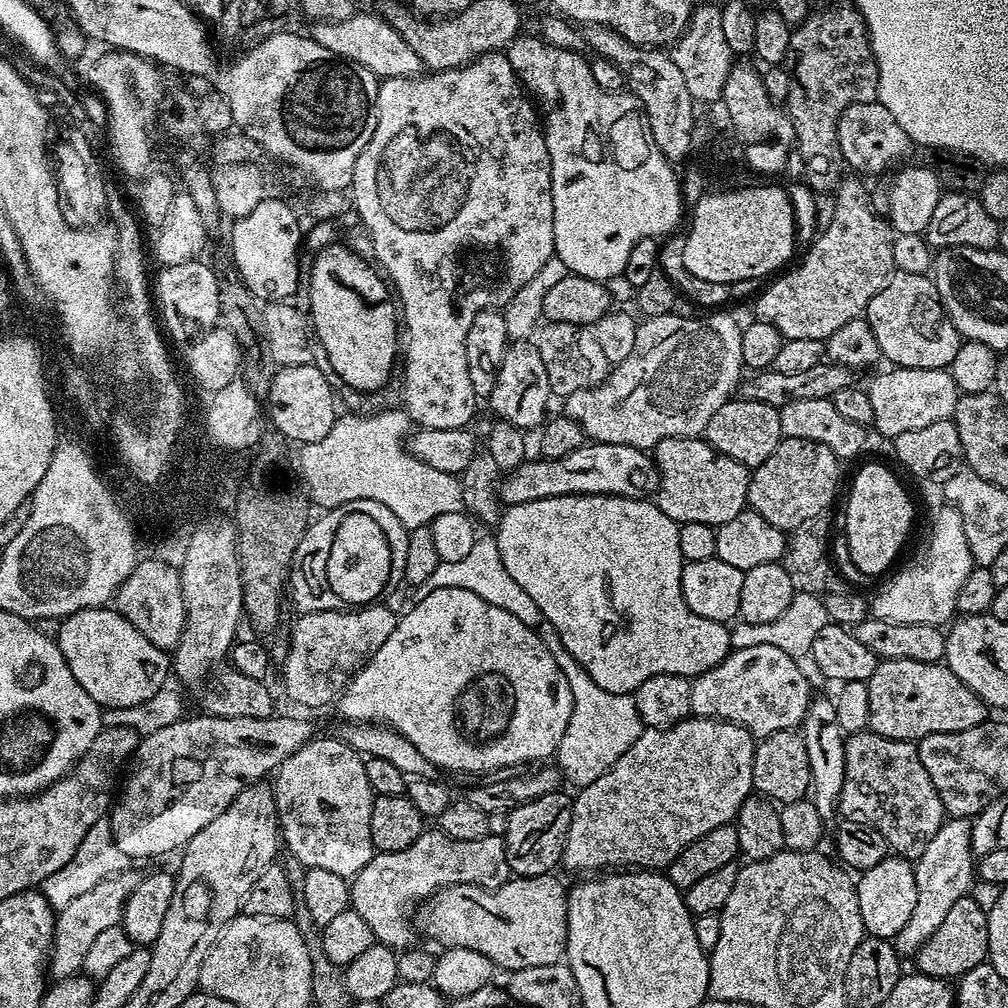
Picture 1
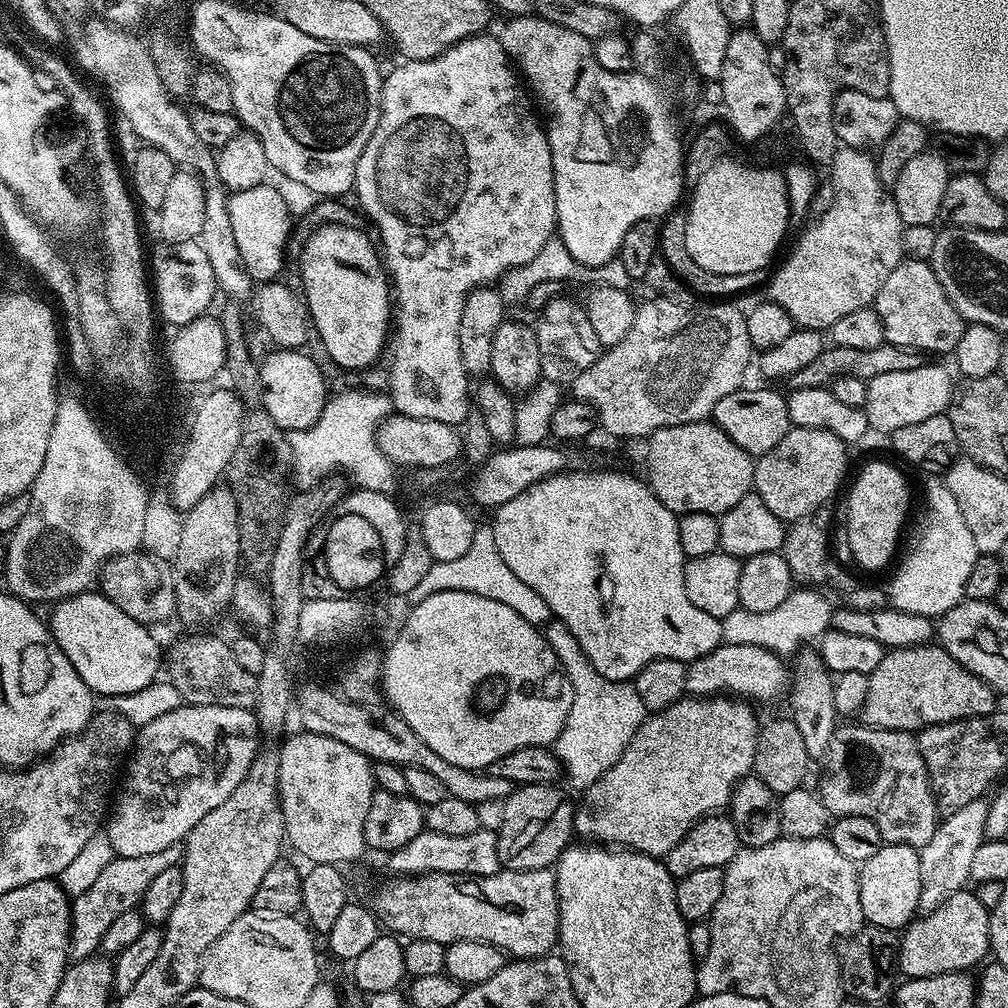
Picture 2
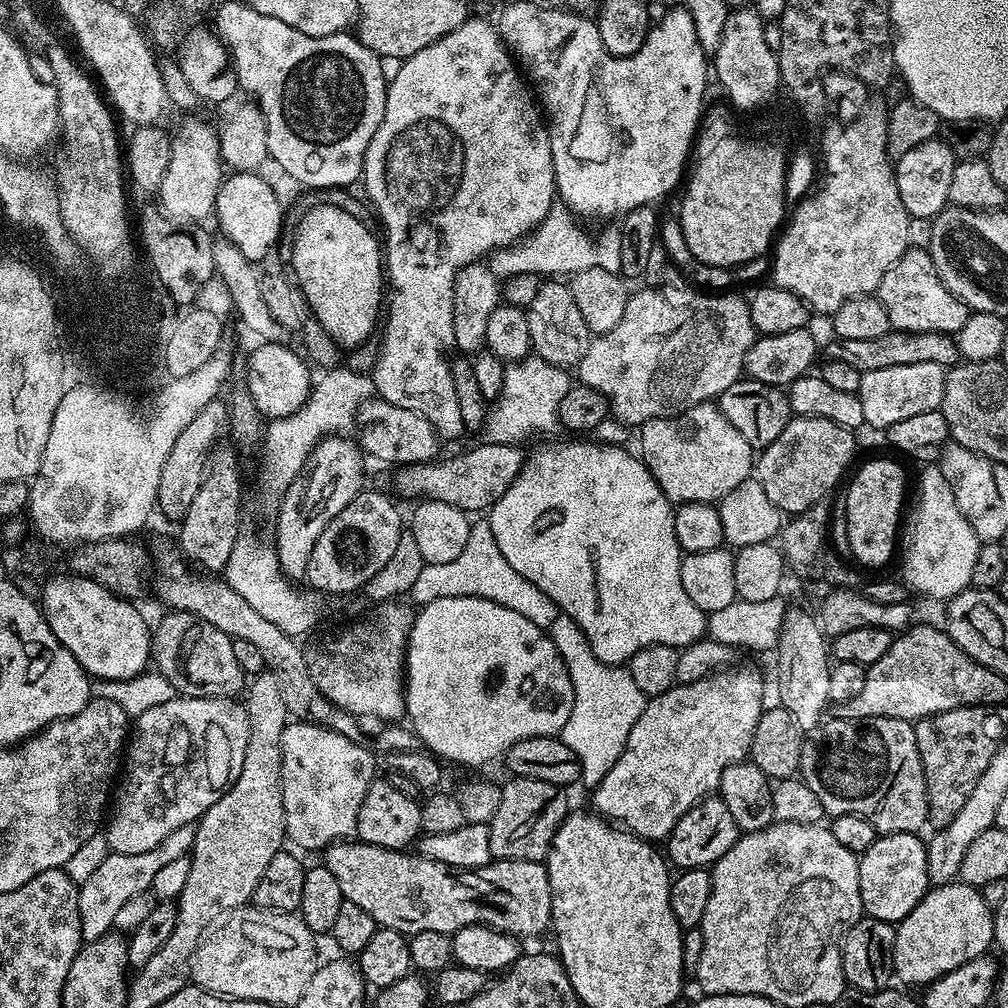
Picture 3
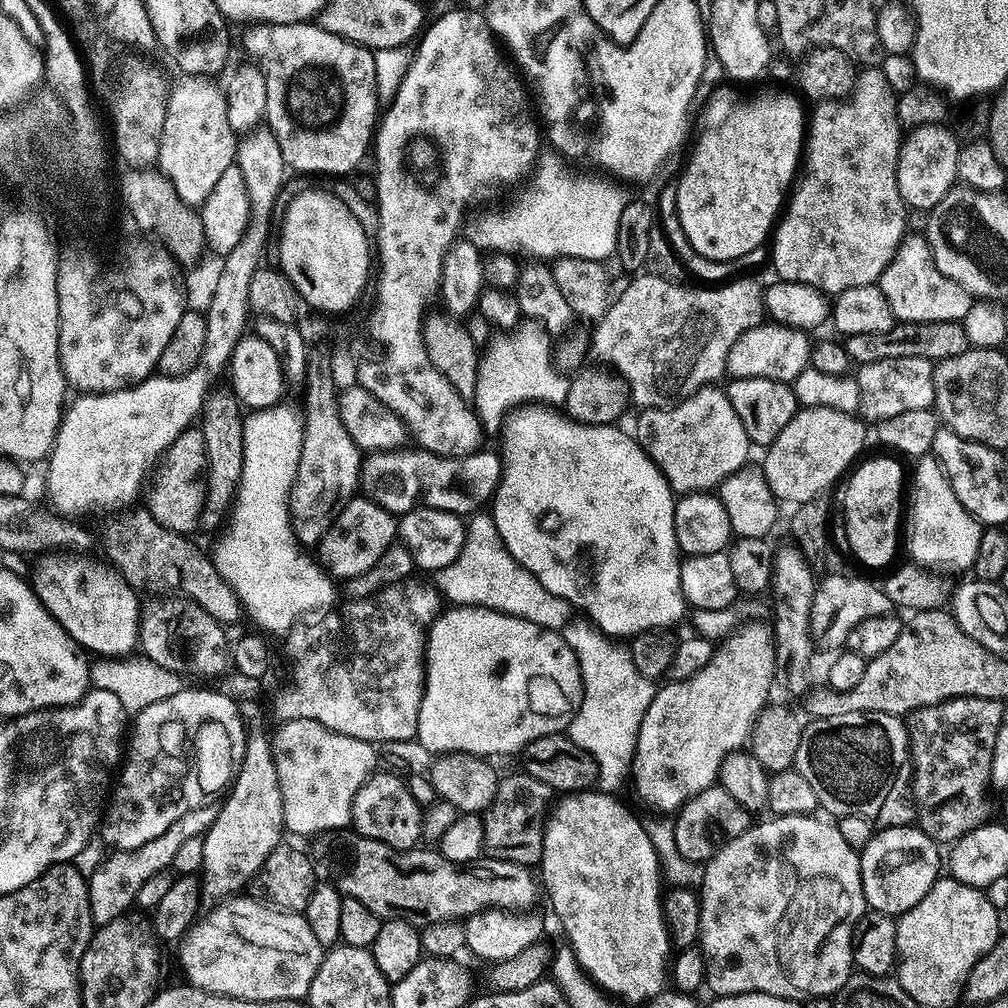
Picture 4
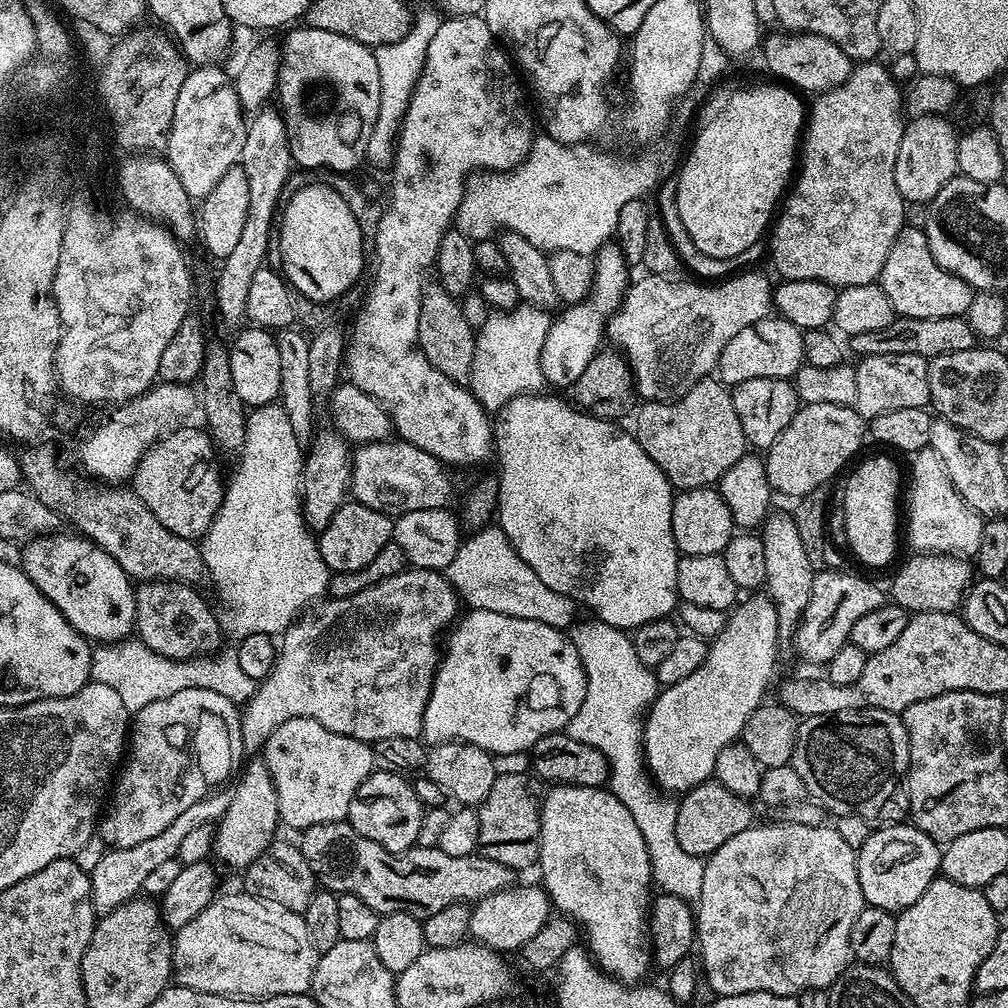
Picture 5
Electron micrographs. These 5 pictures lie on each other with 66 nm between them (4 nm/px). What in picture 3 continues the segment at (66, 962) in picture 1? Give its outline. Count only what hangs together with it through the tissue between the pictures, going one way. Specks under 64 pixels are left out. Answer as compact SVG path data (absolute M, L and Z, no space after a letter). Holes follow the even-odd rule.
M187 824L174 830L174 834L168 834L158 846L154 846L154 850L146 850L146 854L118 854L109 851L102 864L94 870L94 874L91 874L84 884L79 885L78 910L80 911L84 940L97 940L109 935L113 931L112 923L118 914L118 909L125 902L130 902L130 898L149 891L155 876L168 863L189 855L195 837L196 824Z

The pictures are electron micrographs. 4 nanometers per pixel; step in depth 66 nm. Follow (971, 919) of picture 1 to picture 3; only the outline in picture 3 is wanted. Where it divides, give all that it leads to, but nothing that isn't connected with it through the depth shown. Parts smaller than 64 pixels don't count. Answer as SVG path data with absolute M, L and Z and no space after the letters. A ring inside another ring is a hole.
M953 882L929 887L928 892L906 918L895 925L892 970L895 979L904 984L927 986L950 970L958 970L966 962L985 955L994 944L993 909L984 900L984 893L971 884Z

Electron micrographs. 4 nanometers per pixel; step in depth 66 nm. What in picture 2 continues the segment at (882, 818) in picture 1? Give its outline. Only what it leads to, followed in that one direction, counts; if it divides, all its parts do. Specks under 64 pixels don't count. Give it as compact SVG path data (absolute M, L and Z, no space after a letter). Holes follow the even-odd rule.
M863 722L845 724L832 736L826 757L828 777L818 787L826 810L833 817L870 818L886 844L905 844L917 850L926 846L934 838L938 809L917 737L911 732L870 728Z

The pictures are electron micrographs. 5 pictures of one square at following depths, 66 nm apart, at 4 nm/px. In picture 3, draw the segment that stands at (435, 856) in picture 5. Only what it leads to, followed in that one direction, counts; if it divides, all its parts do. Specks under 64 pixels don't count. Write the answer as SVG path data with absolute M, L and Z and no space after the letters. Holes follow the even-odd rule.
M349 838L329 844L322 864L338 878L346 900L362 906L379 927L398 930L406 937L424 930L451 934L471 924L483 924L517 938L549 931L552 895L548 869L541 861L498 860L479 871L453 871L447 864L410 853Z

